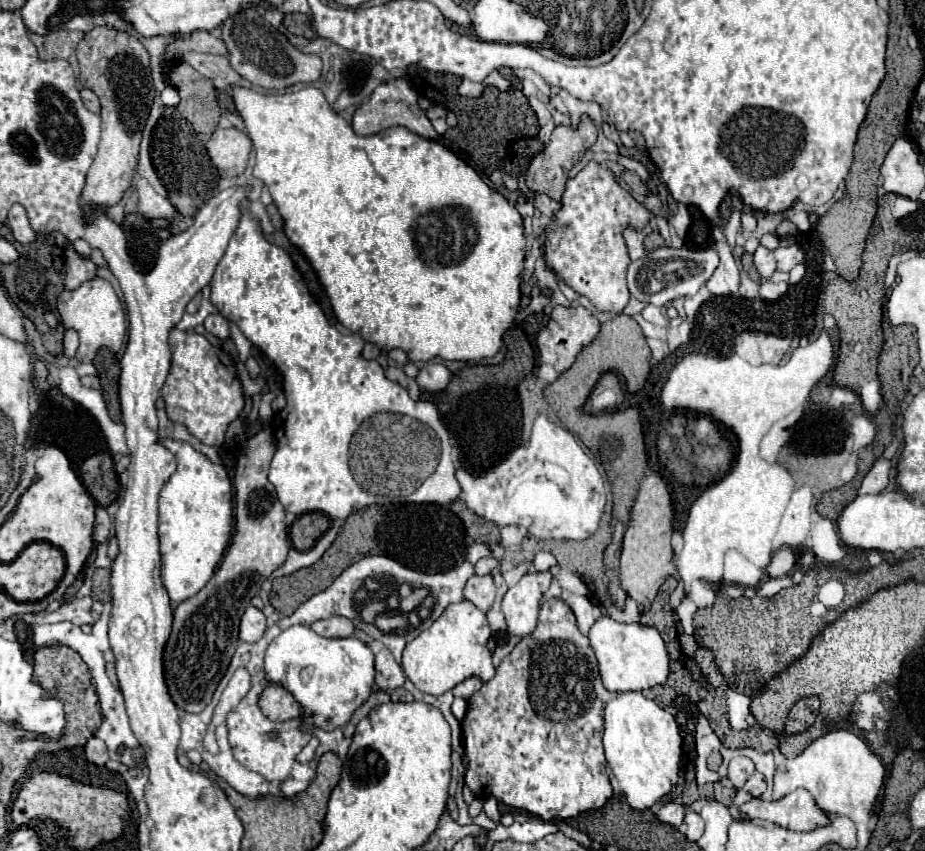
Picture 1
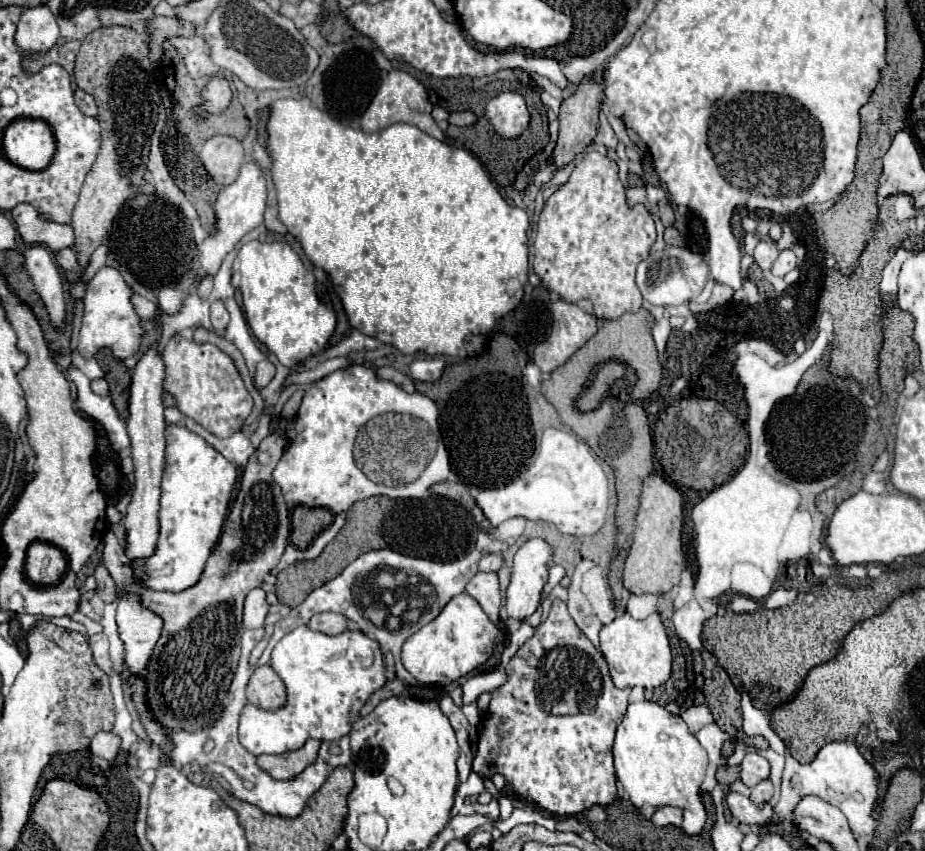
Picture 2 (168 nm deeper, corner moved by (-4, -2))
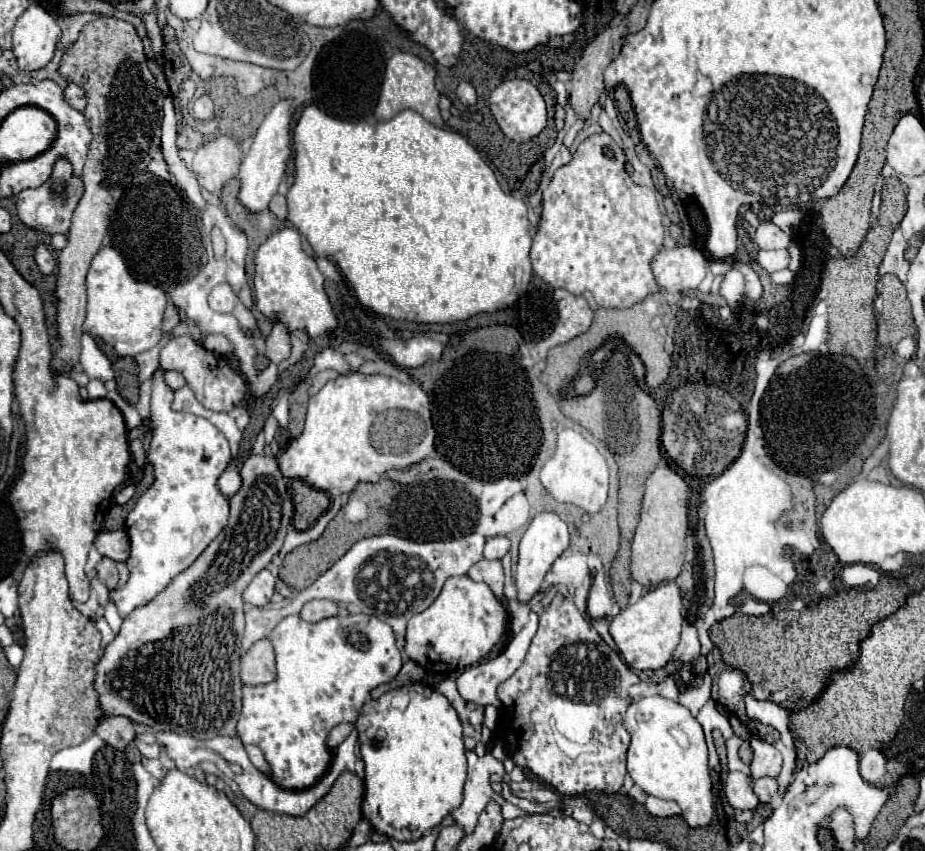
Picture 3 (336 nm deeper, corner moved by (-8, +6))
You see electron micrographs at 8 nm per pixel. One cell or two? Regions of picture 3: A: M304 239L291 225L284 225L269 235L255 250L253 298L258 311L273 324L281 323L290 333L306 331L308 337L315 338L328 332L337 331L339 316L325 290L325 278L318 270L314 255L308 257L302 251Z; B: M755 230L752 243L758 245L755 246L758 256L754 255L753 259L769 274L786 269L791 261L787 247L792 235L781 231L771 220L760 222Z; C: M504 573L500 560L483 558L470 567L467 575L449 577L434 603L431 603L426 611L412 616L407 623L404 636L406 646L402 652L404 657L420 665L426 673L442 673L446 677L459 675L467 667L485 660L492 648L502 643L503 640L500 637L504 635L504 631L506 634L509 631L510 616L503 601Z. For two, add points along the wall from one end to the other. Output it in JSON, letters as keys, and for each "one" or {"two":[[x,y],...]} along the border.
{"A":"one","B":{"two":[[756,249],[771,249],[786,249]]},"C":{"two":[[466,575],[476,581],[483,582],[502,601]]}}

